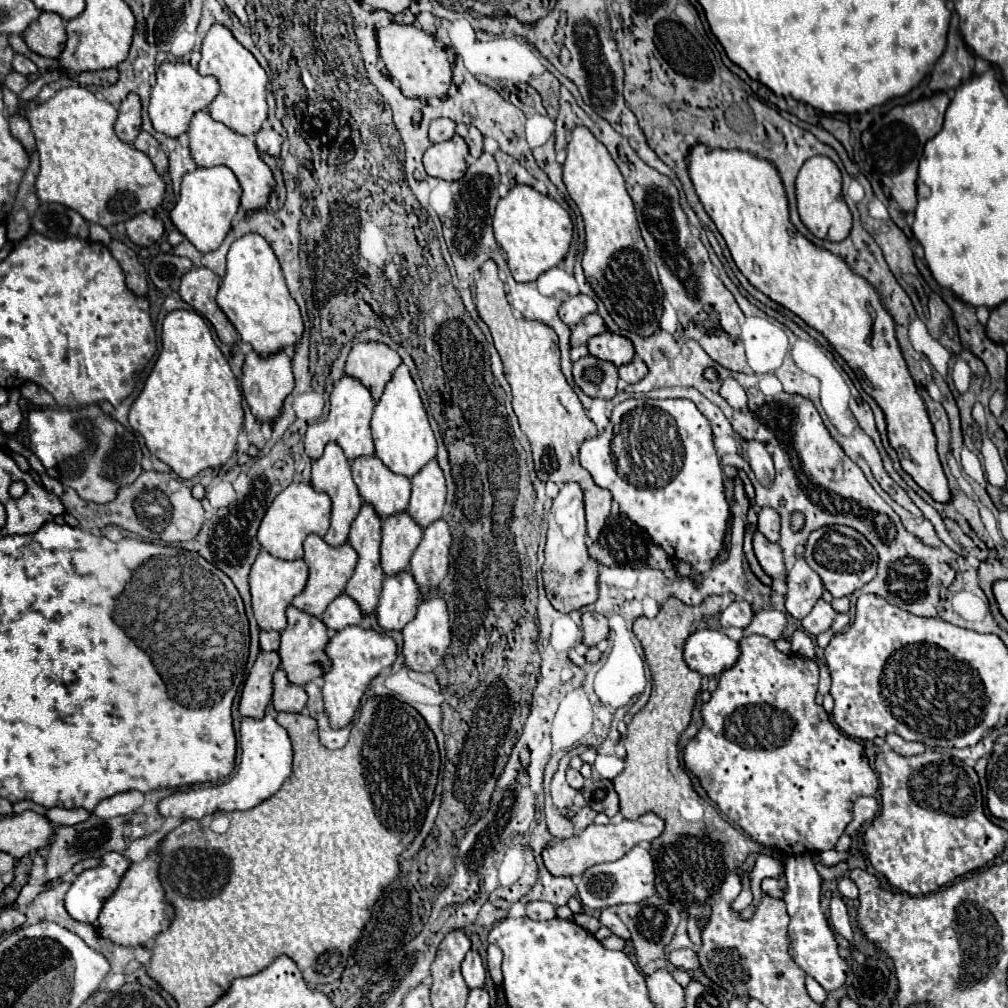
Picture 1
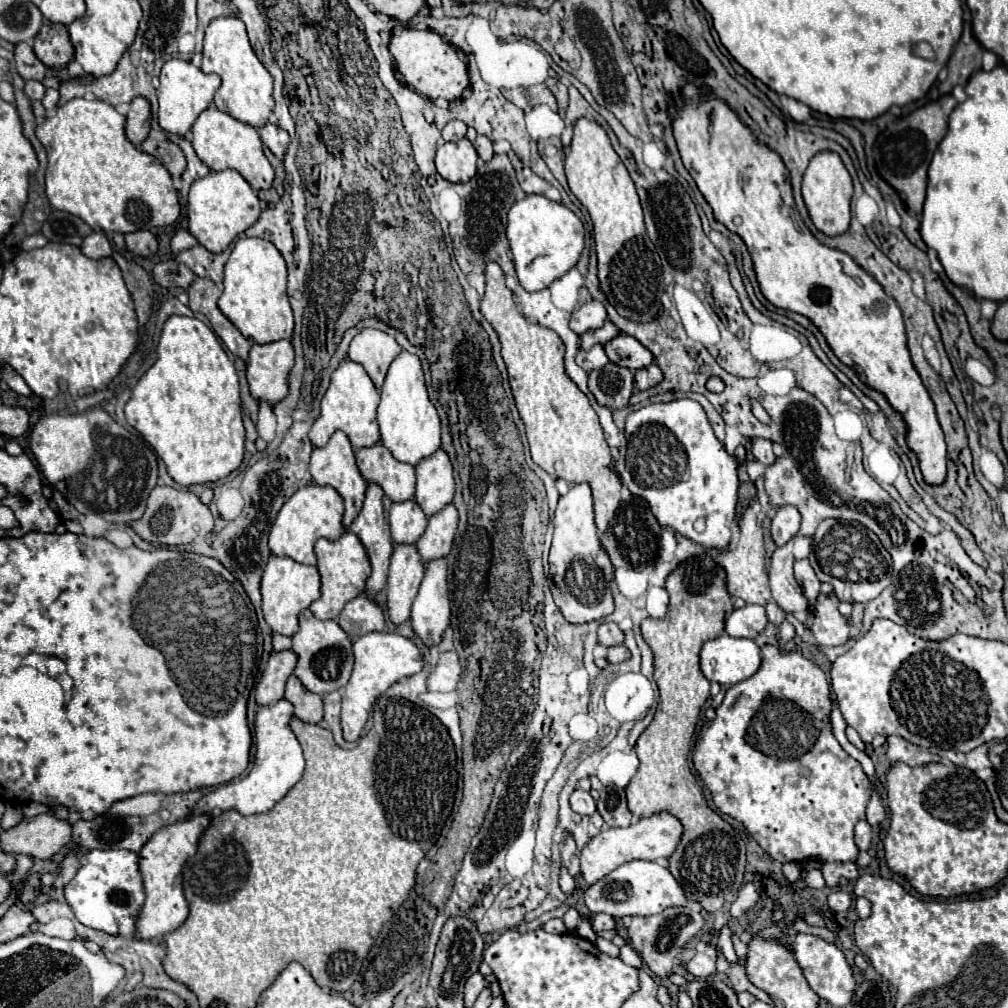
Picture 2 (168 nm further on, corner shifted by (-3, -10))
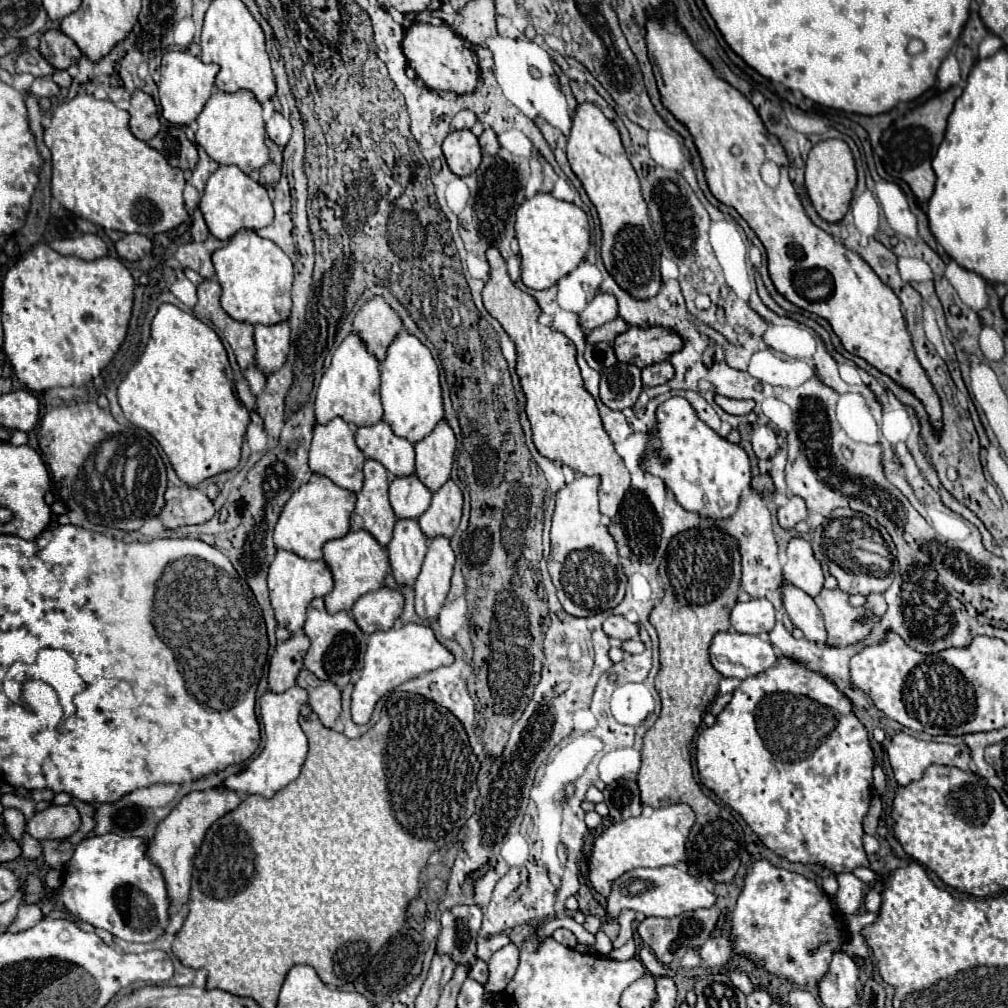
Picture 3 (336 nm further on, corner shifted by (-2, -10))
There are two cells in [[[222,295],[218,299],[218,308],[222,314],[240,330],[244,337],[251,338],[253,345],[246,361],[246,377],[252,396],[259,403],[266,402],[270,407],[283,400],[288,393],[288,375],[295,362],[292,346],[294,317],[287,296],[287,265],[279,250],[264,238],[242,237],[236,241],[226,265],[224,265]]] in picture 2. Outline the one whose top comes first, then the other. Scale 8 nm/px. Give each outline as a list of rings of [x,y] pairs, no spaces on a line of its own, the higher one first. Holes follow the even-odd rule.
[[[242,237],[236,241],[224,265],[221,291],[218,308],[244,337],[258,344],[292,339],[295,322],[287,296],[287,265],[270,240]]]
[[[291,339],[253,343],[246,361],[246,377],[252,396],[270,407],[288,393],[288,375],[295,362]]]

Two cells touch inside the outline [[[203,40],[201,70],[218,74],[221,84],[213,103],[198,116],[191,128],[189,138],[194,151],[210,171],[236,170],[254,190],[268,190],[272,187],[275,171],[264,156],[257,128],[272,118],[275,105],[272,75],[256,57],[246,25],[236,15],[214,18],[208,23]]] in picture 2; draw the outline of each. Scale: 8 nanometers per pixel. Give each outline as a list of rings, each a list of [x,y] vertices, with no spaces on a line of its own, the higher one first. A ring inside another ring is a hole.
[[[236,15],[214,18],[208,23],[203,40],[201,70],[218,74],[221,79],[220,88],[216,90],[212,104],[217,110],[222,110],[249,126],[264,126],[271,120],[275,105],[272,93],[273,79],[264,64],[256,57],[242,19]]]
[[[211,104],[195,120],[189,138],[198,158],[210,171],[236,170],[257,191],[272,187],[275,171],[271,162],[264,156],[263,142],[254,126],[236,120]]]

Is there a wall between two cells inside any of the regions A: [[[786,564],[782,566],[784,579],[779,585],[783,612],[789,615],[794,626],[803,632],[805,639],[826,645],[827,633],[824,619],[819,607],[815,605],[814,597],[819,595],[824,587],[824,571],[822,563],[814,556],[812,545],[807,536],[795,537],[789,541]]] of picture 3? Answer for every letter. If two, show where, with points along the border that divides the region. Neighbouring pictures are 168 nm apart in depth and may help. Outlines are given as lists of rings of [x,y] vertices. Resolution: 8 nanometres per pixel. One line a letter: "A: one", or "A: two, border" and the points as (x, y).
A: two, border (783, 580), (796, 585), (813, 597)

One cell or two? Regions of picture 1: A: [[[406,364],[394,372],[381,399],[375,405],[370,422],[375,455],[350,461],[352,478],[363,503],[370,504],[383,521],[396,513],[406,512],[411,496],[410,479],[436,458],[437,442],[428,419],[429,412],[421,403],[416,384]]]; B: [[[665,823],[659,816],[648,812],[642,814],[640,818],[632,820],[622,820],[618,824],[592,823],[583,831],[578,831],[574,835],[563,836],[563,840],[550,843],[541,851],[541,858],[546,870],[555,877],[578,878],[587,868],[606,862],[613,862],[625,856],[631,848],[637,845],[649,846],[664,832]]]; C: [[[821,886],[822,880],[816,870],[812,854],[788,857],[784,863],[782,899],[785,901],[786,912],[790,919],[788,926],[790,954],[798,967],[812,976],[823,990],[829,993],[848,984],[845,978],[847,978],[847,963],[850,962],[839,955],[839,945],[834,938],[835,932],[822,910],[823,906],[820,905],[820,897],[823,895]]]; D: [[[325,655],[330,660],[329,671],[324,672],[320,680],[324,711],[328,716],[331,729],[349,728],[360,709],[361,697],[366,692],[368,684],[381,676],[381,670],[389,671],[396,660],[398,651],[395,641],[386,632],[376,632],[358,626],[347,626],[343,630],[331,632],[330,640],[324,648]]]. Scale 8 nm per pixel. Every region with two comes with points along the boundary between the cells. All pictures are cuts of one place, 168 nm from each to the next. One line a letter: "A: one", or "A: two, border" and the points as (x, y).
A: two, border (375, 454), (387, 468), (410, 478)
B: one
C: one
D: one

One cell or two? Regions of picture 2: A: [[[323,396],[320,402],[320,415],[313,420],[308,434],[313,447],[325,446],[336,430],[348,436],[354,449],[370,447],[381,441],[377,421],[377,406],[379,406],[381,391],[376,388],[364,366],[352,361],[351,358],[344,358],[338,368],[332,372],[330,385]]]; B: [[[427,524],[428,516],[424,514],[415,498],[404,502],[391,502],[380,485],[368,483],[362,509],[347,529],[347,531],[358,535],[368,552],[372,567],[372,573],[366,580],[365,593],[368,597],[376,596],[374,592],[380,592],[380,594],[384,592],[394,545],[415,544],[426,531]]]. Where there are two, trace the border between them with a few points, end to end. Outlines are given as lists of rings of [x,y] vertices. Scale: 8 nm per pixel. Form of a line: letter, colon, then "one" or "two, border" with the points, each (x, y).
A: one
B: two, border (392, 502), (388, 510), (388, 522), (393, 545)

